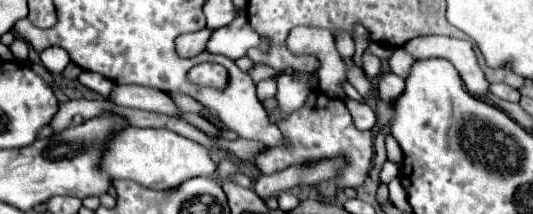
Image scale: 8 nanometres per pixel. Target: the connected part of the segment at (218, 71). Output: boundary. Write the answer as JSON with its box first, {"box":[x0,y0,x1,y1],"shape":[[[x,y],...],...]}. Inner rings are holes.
{"box":[188,64,228,88],"shape":[[[200,64],[200,66],[192,68],[188,78],[192,82],[198,82],[198,84],[206,84],[206,86],[212,86],[212,88],[222,88],[228,82],[228,72],[220,64]]]}

